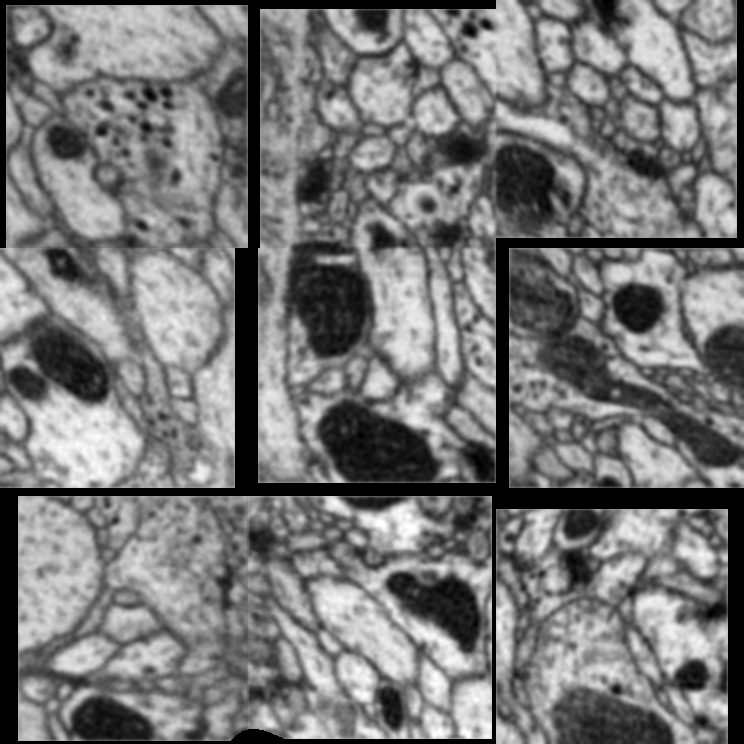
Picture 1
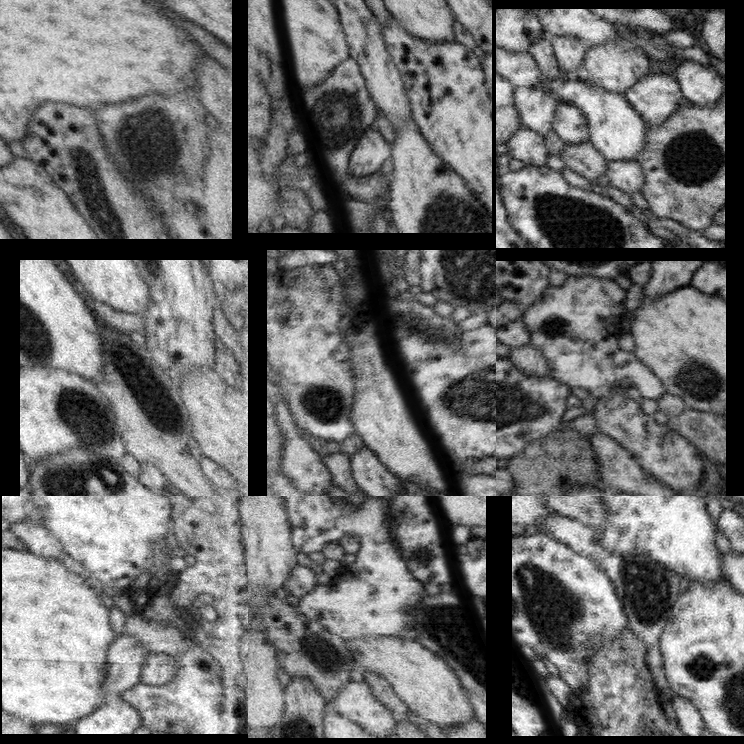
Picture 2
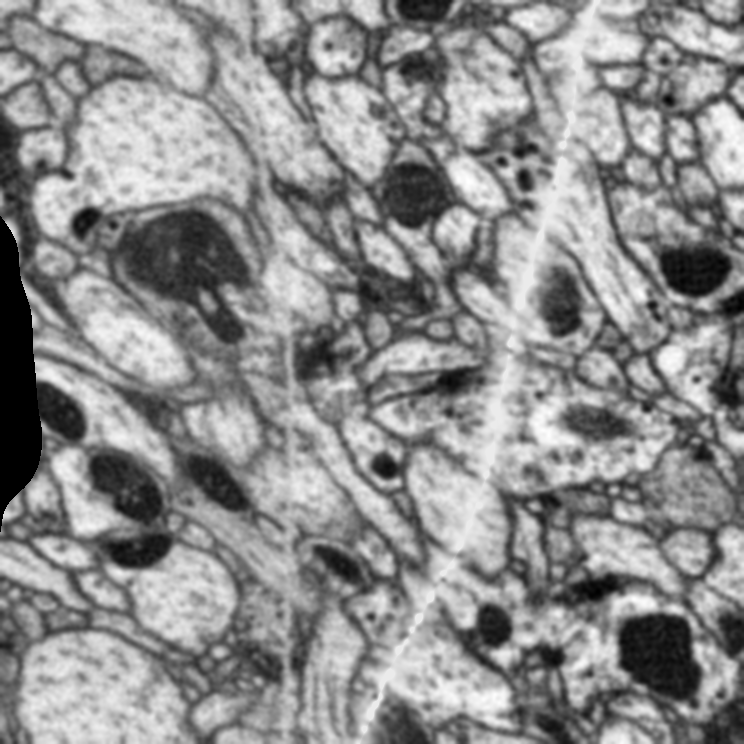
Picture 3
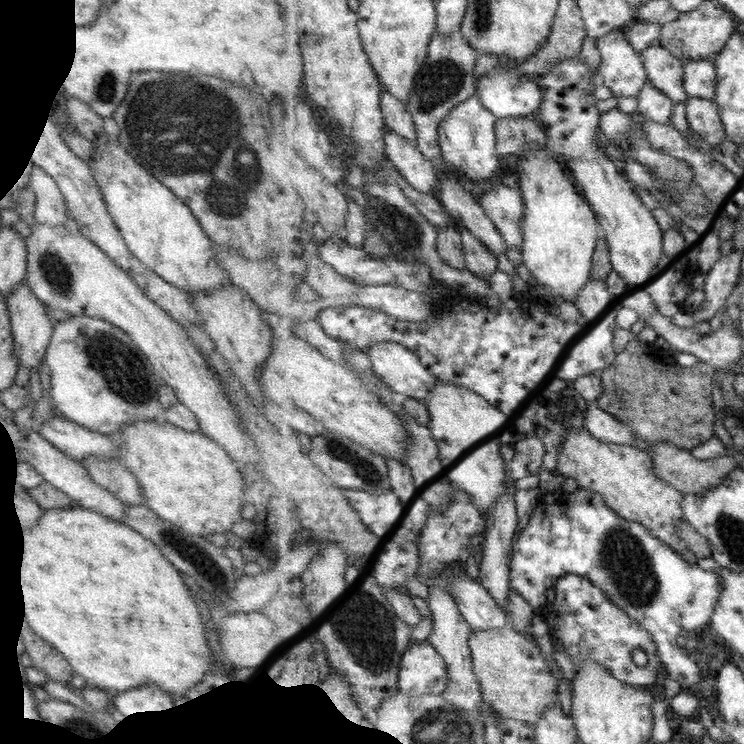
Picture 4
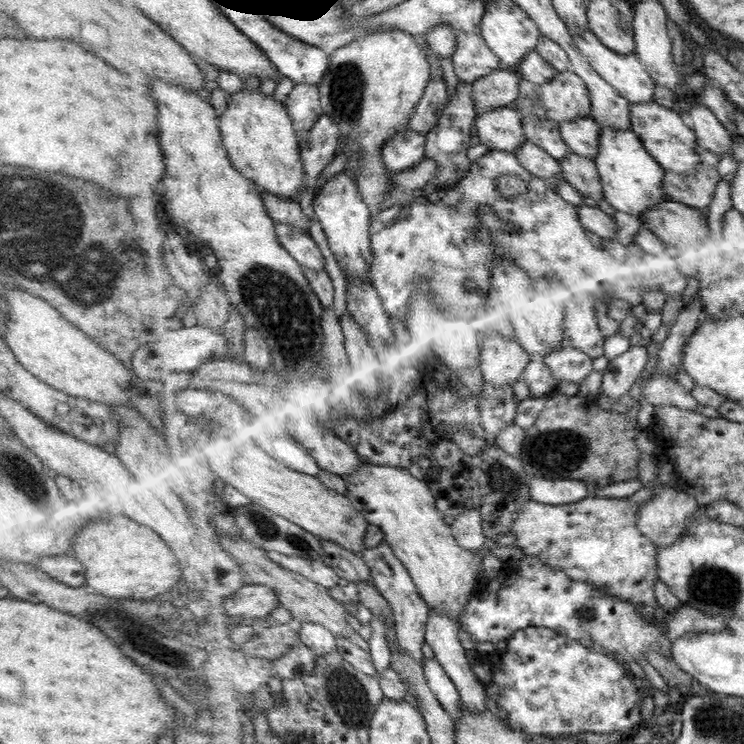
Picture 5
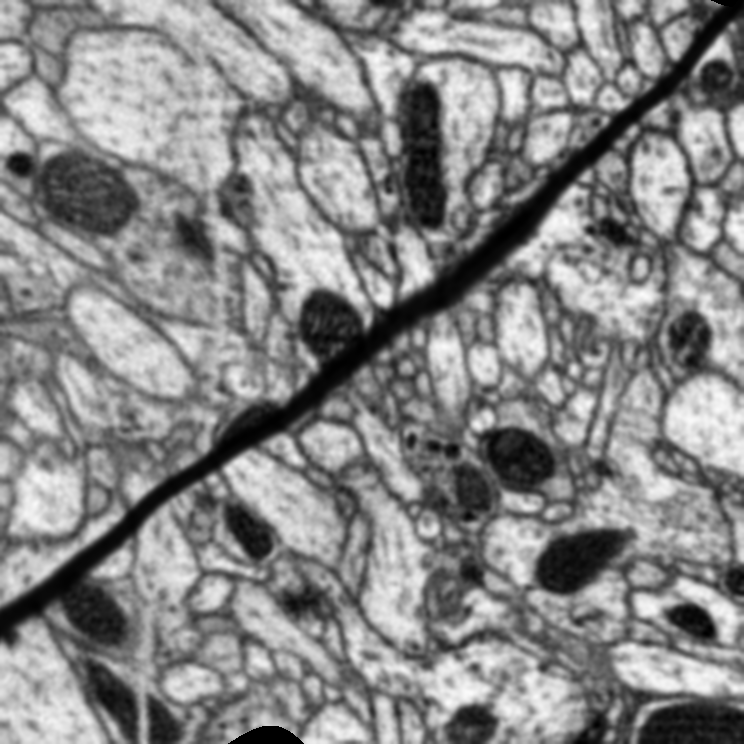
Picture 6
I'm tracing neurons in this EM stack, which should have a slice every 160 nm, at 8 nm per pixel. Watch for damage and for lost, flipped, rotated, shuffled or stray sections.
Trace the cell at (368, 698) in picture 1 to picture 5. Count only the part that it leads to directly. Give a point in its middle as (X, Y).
(399, 729)

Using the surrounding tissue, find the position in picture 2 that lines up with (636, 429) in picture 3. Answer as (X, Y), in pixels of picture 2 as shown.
(507, 408)

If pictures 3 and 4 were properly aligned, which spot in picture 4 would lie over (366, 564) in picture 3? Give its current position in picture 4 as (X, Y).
(367, 452)

